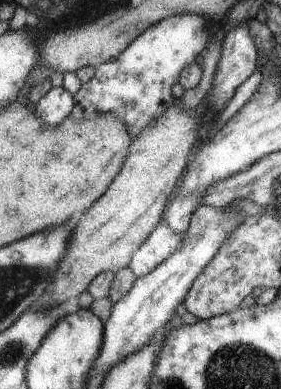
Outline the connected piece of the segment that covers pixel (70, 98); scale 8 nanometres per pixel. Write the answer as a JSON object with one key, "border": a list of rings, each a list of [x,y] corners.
{"border":[[[64,86],[54,88],[35,105],[42,121],[48,121],[54,125],[62,125],[73,115],[76,106],[75,95],[72,95]]]}

